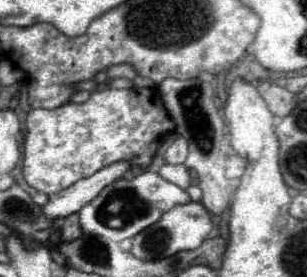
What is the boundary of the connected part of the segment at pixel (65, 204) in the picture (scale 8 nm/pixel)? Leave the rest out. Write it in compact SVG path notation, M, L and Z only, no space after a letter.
M116 161L112 165L106 165L104 169L96 171L94 175L76 181L68 189L56 193L50 197L50 201L42 207L44 215L48 219L68 217L72 213L78 213L86 203L90 203L106 185L120 179L128 169L132 167L130 161Z

